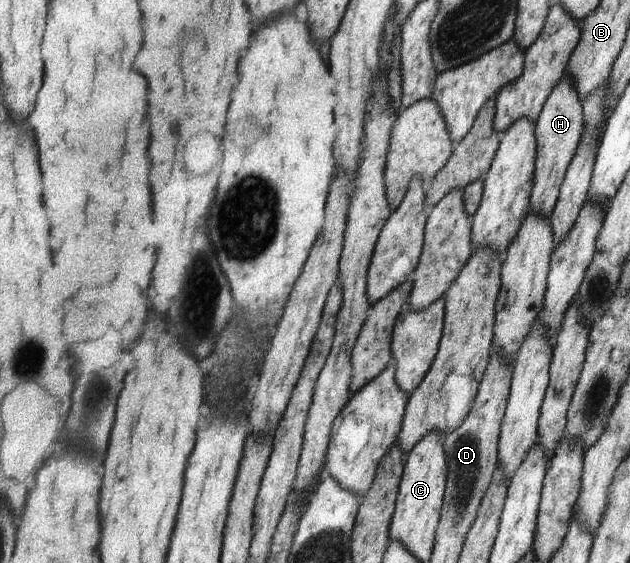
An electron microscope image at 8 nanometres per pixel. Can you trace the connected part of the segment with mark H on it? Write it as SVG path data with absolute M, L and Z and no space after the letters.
M562 73L556 86L546 97L534 123L534 177L531 181L530 196L528 196L528 214L548 218L559 193L559 186L568 168L574 151L580 142L584 126L581 102L577 90L574 90L570 76Z

